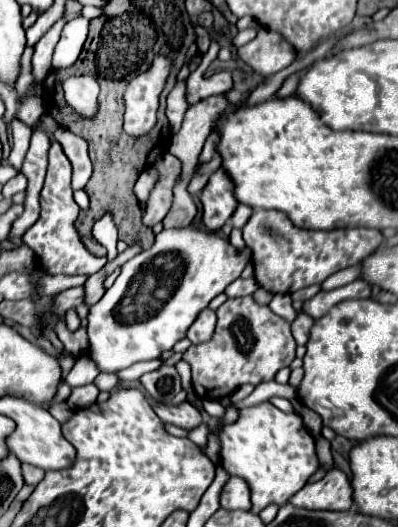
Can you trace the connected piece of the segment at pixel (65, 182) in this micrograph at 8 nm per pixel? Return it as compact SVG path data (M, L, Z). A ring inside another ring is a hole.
M52 141L50 147L50 165L44 187L40 191L40 207L40 219L26 231L22 239L34 251L42 271L46 271L48 275L92 275L106 265L106 257L92 257L92 253L86 251L74 229L80 207L74 201L72 191L72 165L58 141Z

